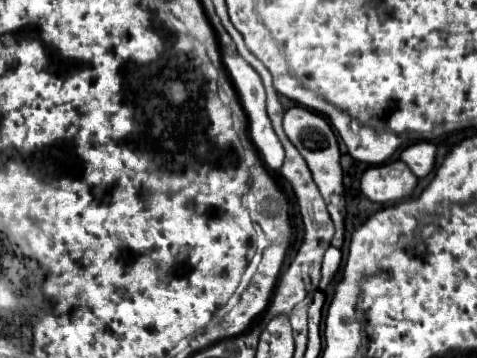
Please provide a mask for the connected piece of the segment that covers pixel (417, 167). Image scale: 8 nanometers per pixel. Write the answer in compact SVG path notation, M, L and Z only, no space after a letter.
M418 142L408 146L400 158L410 166L410 170L418 176L418 178L426 178L436 162L436 146L430 142Z

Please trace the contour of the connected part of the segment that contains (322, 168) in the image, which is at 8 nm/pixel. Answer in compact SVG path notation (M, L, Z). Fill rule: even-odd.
M292 106L284 114L284 132L288 140L298 148L298 152L304 156L308 162L308 168L314 176L314 182L318 184L328 212L336 224L336 234L332 240L332 246L342 248L344 244L344 220L346 220L346 200L344 200L344 182L342 182L342 168L340 168L340 152L338 152L338 142L334 136L334 130L330 124L316 112L304 108L304 106Z

